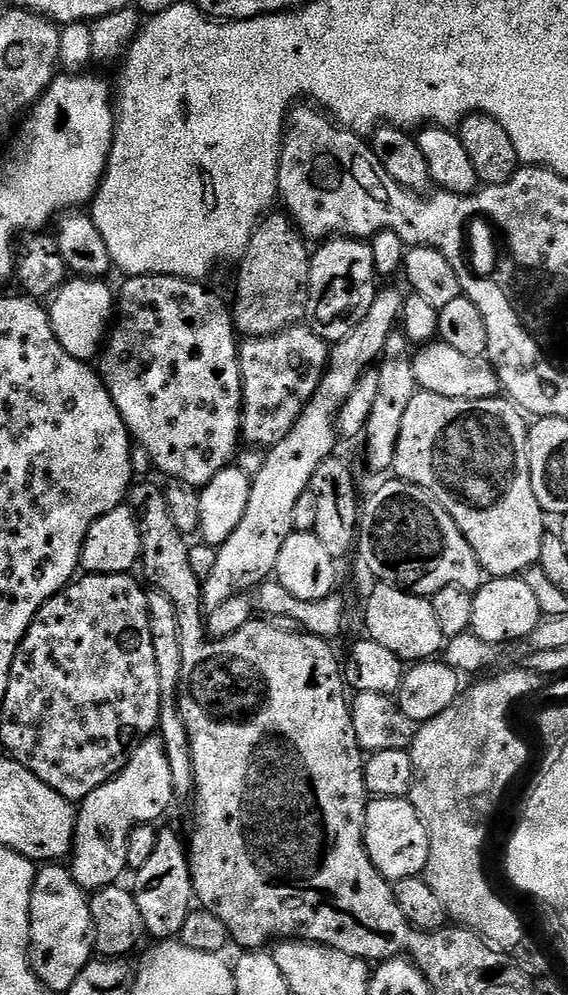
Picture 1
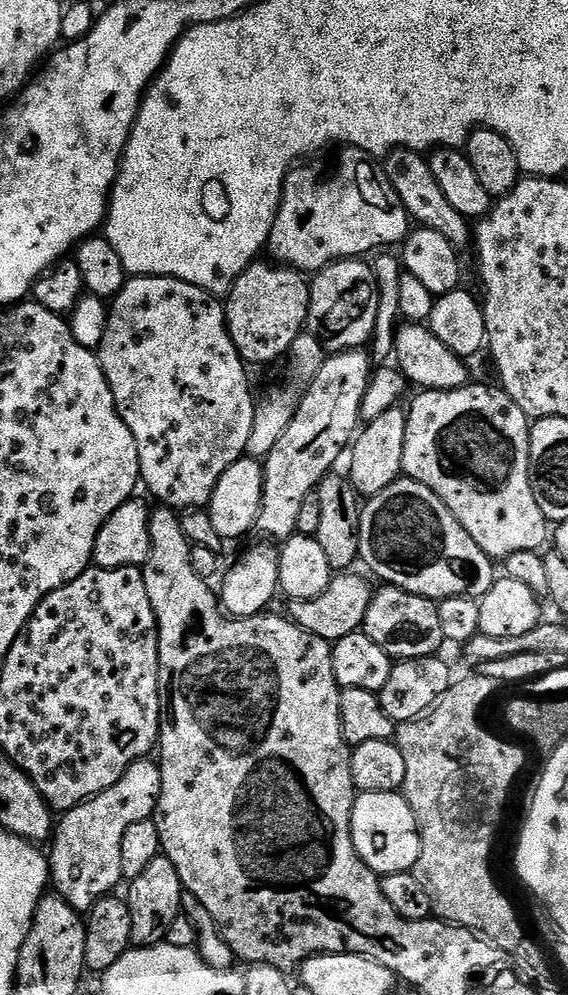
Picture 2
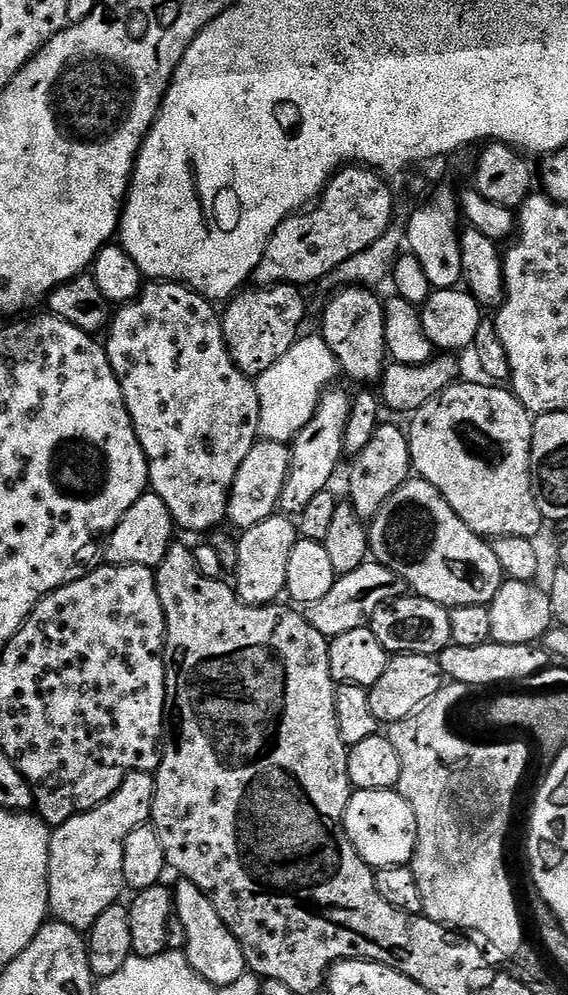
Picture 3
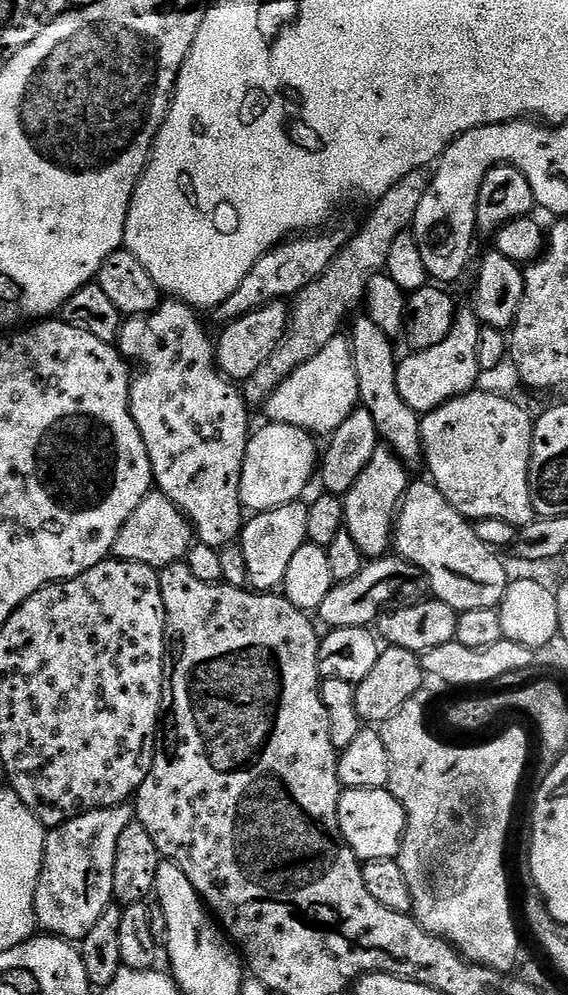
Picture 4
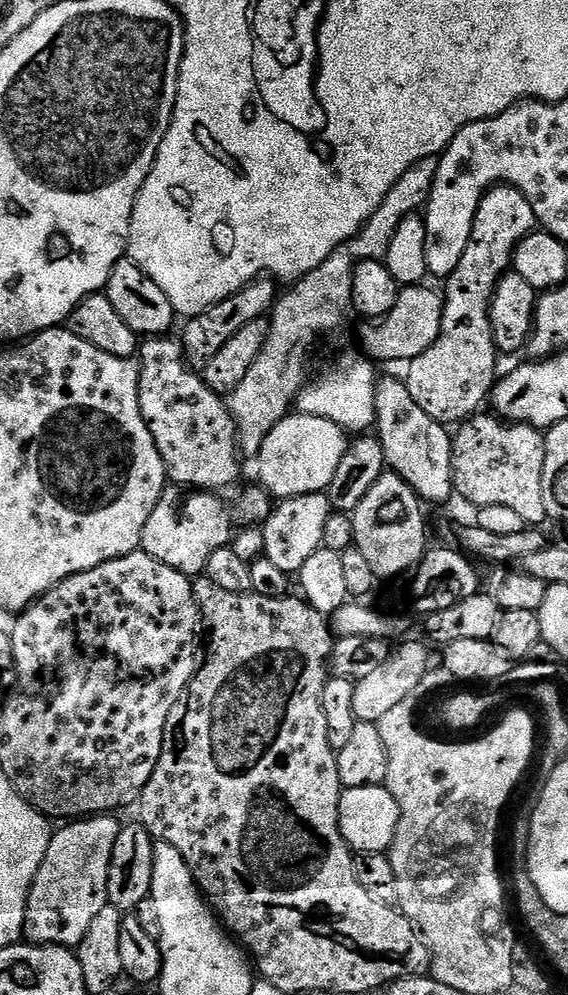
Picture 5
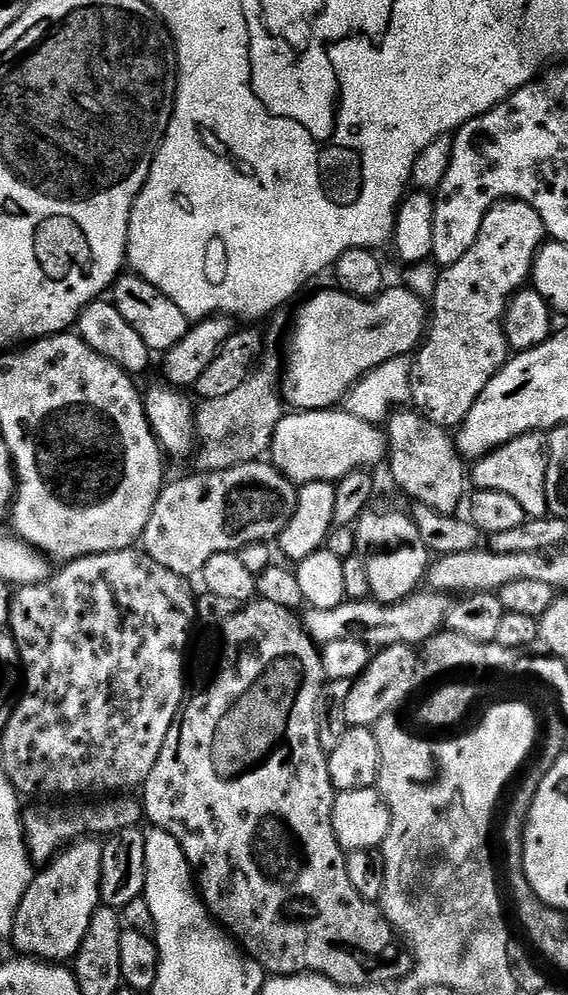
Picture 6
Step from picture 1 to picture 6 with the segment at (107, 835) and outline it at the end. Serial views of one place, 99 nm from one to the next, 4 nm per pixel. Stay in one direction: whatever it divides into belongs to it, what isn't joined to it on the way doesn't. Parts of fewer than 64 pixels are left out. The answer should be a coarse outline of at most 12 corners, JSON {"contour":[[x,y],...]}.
{"contour":[[81,838],[33,875],[10,943],[75,961],[101,907],[104,844]]}

